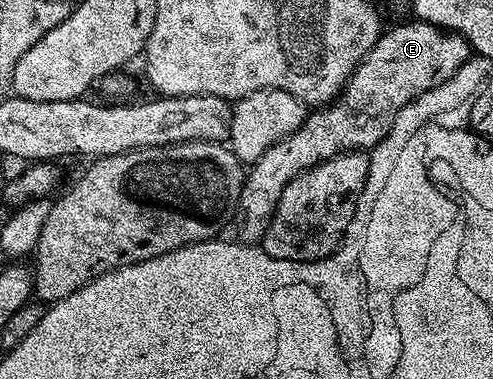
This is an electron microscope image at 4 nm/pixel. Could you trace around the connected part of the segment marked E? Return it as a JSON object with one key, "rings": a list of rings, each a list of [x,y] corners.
{"rings":[[[412,22],[413,24],[397,24],[393,29],[382,31],[381,37],[371,46],[371,50],[359,62],[353,76],[345,83],[345,90],[333,101],[306,115],[303,126],[295,130],[290,136],[284,136],[275,146],[258,158],[256,164],[247,171],[243,186],[240,188],[236,209],[233,211],[233,227],[240,241],[245,244],[260,243],[269,228],[270,218],[283,190],[289,185],[294,176],[299,175],[310,167],[311,162],[329,160],[341,152],[355,152],[358,150],[372,150],[376,144],[391,130],[399,110],[407,106],[415,98],[419,98],[427,90],[447,82],[463,62],[467,62],[471,55],[469,43],[464,36],[439,28],[435,24]]]}

